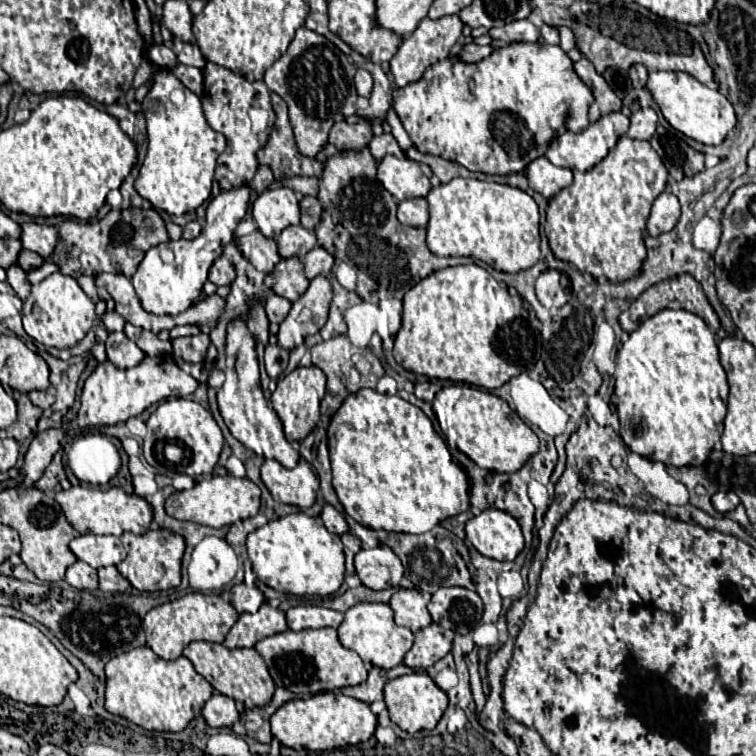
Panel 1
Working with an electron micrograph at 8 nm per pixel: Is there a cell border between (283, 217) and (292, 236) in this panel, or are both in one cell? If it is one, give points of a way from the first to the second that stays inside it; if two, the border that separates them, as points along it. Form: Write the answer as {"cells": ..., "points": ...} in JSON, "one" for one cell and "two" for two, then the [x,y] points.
{"cells":"two","points":[[275,237],[279,236],[283,232],[283,229],[286,229],[287,227],[300,225]]}

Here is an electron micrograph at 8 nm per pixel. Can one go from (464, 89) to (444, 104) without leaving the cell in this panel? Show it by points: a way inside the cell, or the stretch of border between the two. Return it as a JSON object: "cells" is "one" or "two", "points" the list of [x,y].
{"cells":"one","points":[[440,100]]}

